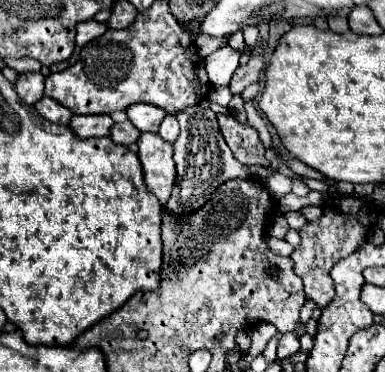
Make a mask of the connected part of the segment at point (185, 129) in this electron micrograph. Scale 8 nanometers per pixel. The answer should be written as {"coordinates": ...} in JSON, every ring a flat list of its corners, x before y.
{"coordinates":[[200,104,186,108,184,112,176,114,178,122,180,122,180,136,174,142,174,162,176,162,176,182,170,194,170,200,166,204,166,210,182,216,182,214,190,214,194,210,198,210,208,196,226,180,234,180,234,178,260,178,264,180,271,175,268,167,264,166,244,166,240,164,228,144,224,142,220,130,218,130,218,122,216,122,216,114,208,108,202,108]]}

